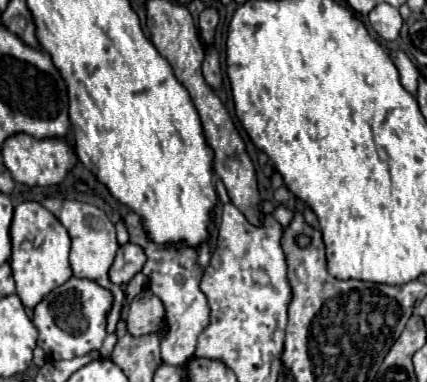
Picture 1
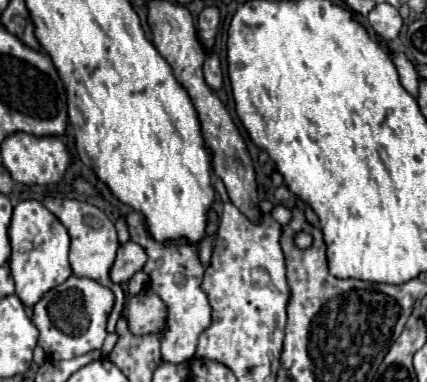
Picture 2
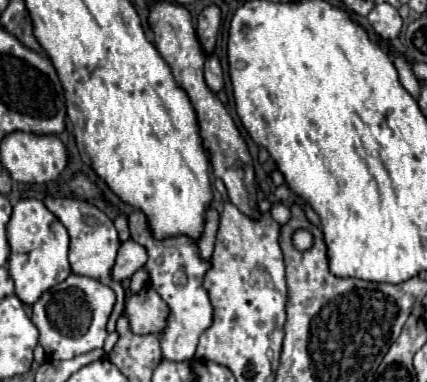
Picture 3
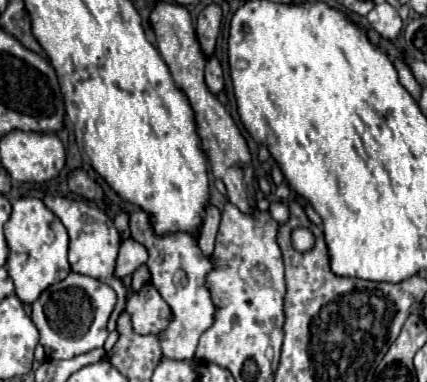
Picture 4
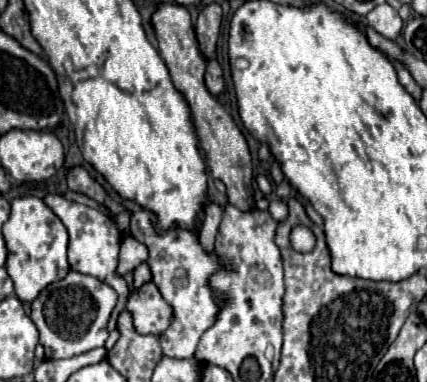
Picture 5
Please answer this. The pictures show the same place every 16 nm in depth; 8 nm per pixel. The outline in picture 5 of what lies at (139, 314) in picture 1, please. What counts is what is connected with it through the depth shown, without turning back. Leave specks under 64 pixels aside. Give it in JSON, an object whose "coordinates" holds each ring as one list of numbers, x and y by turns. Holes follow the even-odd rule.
{"coordinates":[[146,282,140,290,130,294,126,310,132,314,134,328,140,334,160,334,172,322,170,304,160,296,152,282]]}

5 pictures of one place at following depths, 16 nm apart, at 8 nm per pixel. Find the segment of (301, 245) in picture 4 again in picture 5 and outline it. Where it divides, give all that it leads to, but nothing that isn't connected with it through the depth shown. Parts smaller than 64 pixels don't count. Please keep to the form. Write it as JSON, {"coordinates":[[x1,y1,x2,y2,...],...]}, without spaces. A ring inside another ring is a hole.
{"coordinates":[[296,226,292,230,292,234,290,234,290,242,292,242,294,250,298,250,298,252,310,252,314,248,314,244,316,244,316,238,314,238,314,234,308,228]]}

